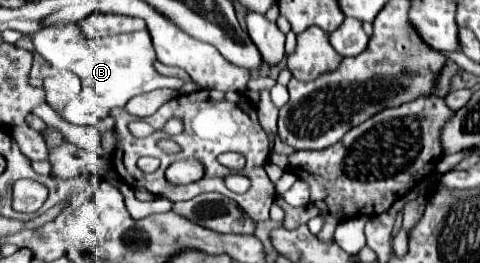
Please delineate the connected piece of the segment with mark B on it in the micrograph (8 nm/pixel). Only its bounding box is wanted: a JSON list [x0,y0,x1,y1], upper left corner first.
[29,22,187,128]

